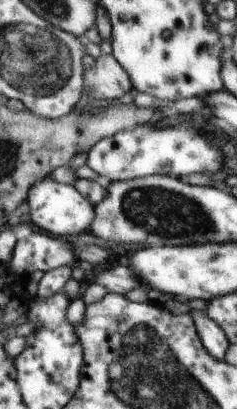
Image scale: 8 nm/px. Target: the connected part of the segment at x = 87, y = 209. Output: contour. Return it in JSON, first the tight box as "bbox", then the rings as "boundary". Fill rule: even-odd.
{"bbox":[28,178,96,239],"boundary":[[[46,178],[36,183],[28,194],[28,205],[31,221],[41,230],[57,235],[57,238],[61,239],[90,232],[96,221],[96,207],[76,189],[75,185],[57,183],[53,179]]]}

